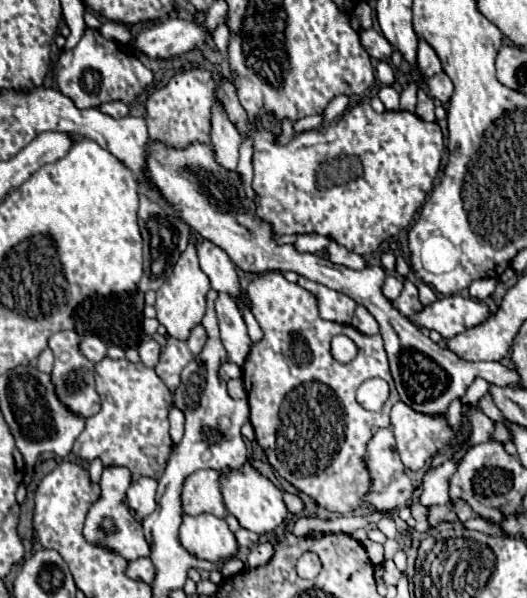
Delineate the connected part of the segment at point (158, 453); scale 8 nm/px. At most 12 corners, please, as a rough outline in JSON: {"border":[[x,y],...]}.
{"border":[[95,363],[103,411],[73,453],[159,479],[171,391],[155,369]]}

